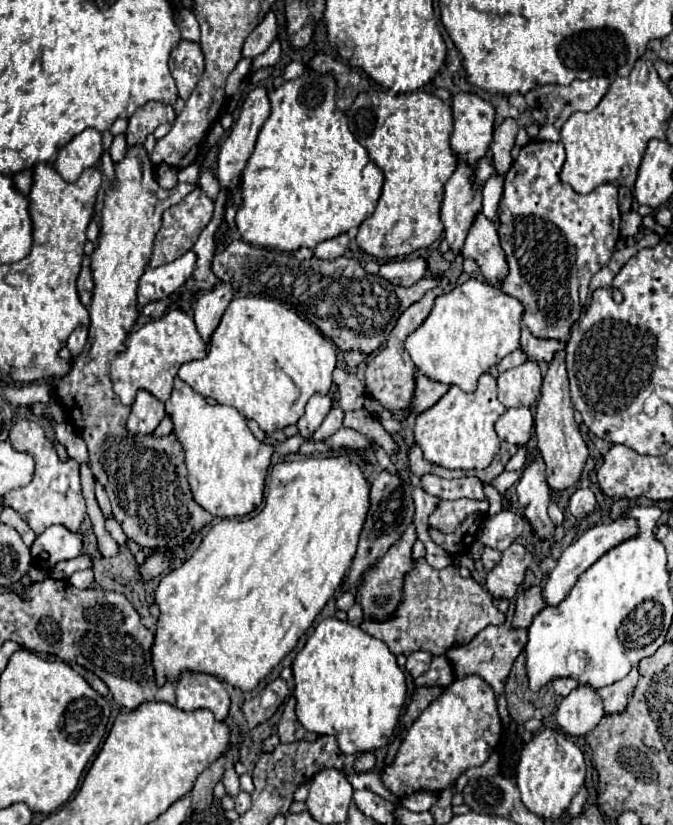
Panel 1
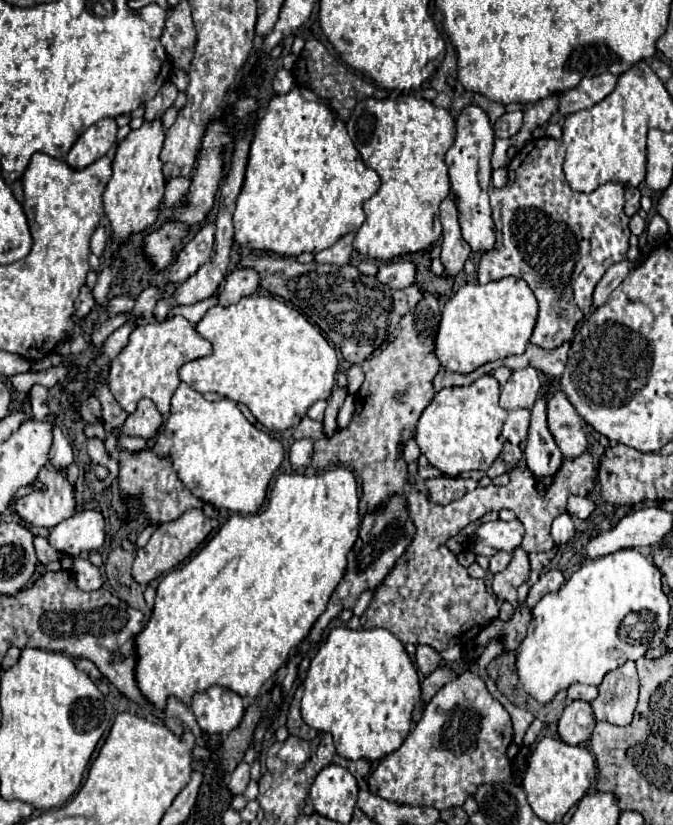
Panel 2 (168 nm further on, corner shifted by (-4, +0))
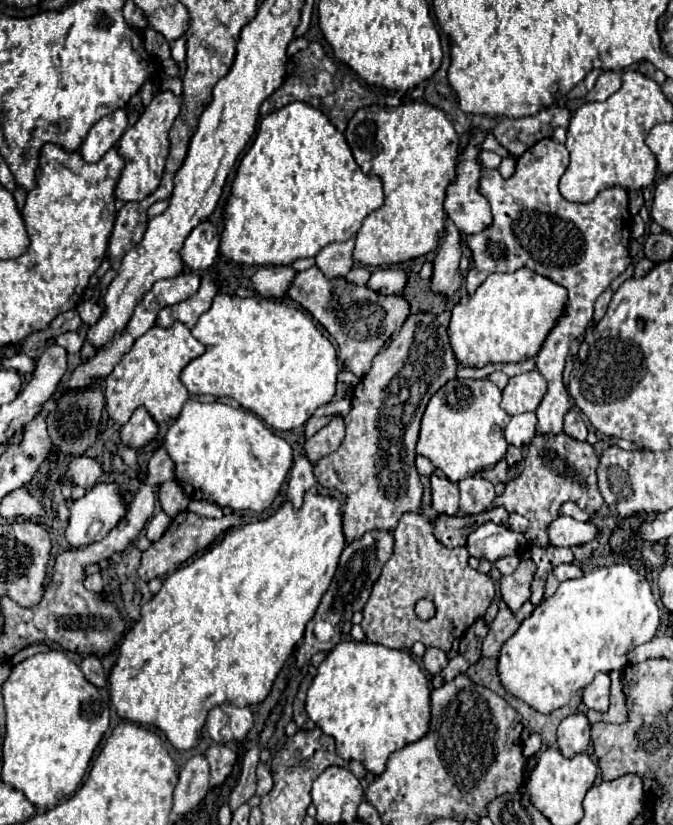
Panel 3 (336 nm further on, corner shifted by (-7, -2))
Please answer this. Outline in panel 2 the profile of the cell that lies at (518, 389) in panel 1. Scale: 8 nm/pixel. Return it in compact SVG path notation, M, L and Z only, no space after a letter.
M525 367L515 371L509 381L501 387L501 401L499 405L507 411L527 407L531 409L535 399L541 393L541 377L539 371L533 367Z

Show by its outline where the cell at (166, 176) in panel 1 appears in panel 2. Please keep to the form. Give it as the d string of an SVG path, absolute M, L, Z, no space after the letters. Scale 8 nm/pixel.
M173 177L173 179L169 179L167 187L165 187L165 199L163 199L165 207L175 205L187 193L189 185L191 185L191 181L187 177Z

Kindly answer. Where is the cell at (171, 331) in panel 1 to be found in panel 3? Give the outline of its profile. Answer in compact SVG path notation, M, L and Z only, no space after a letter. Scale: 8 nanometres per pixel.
M174 323L168 329L158 325L148 329L134 341L132 349L122 355L120 363L104 381L106 411L110 419L114 419L118 425L124 425L138 407L144 407L156 423L178 417L188 399L188 389L180 381L180 371L204 351L204 345L194 339L184 323Z

